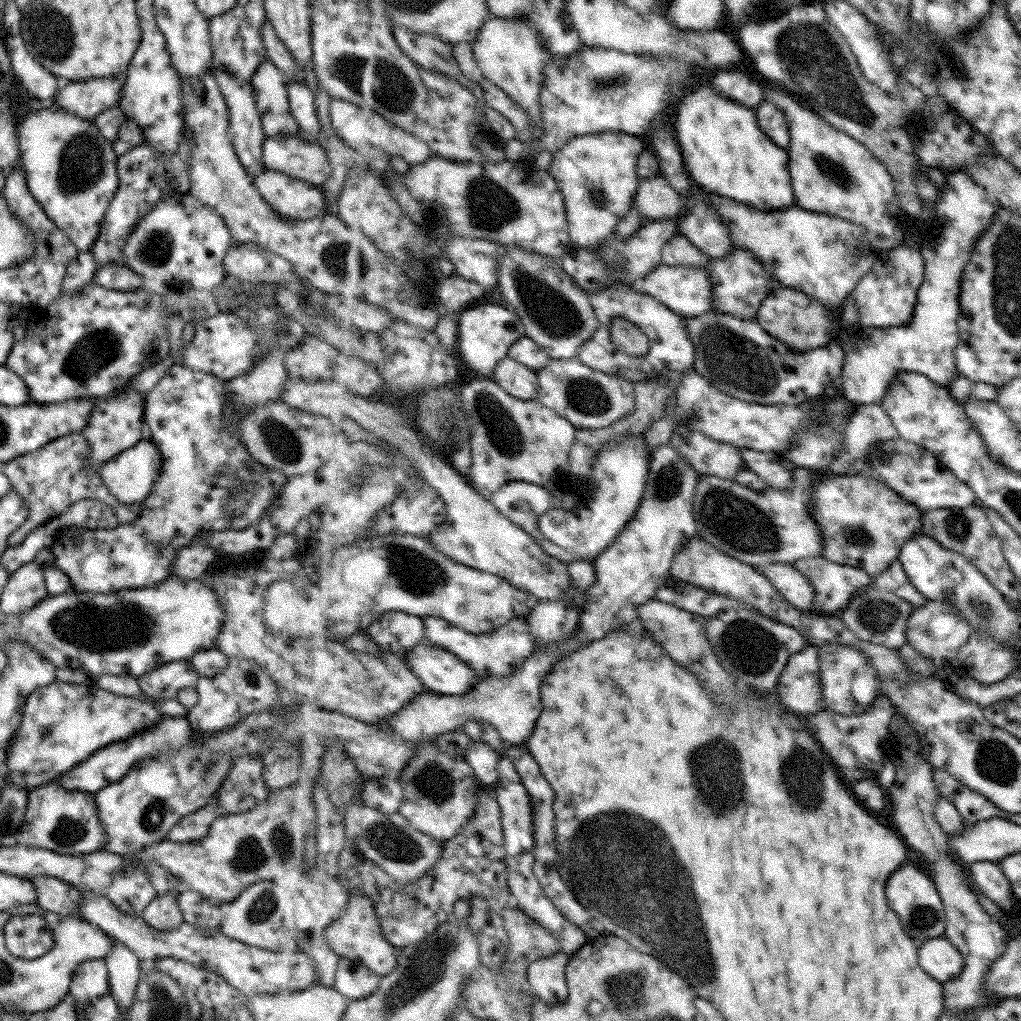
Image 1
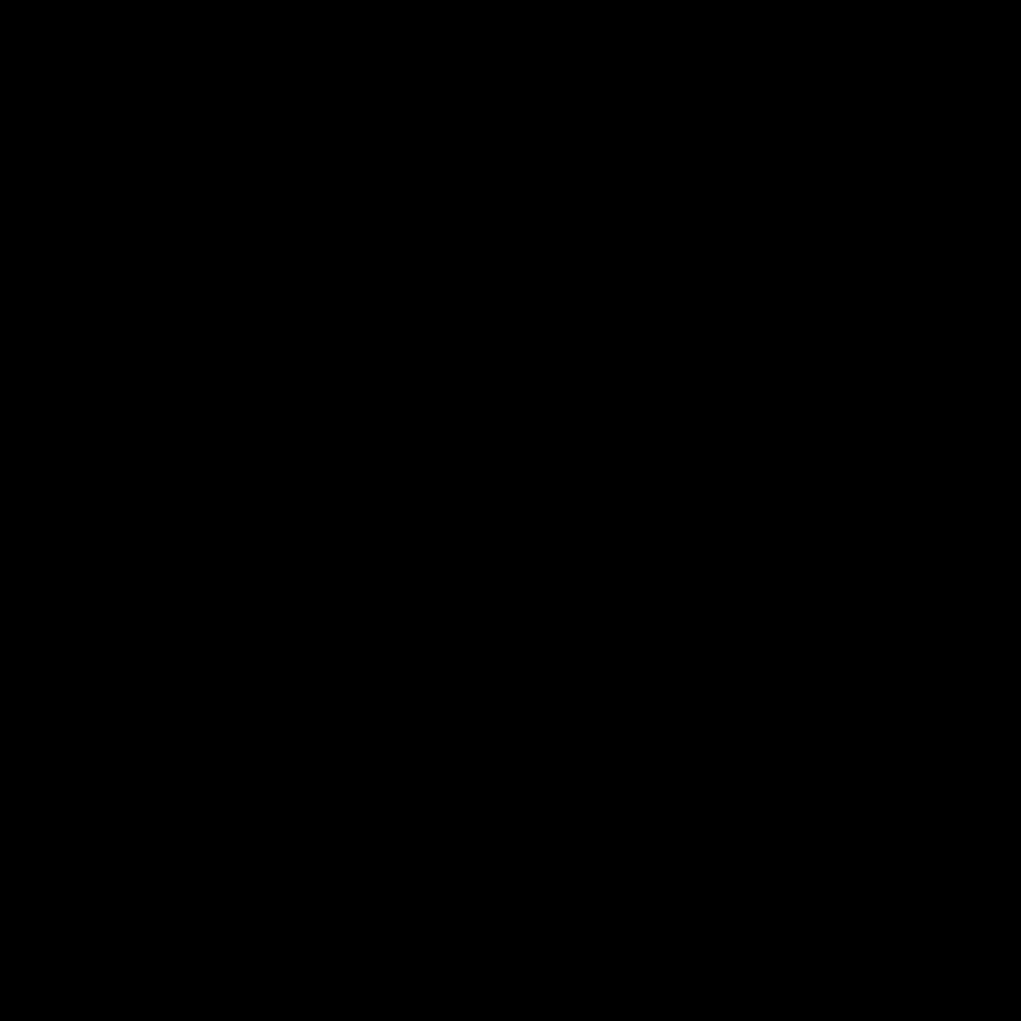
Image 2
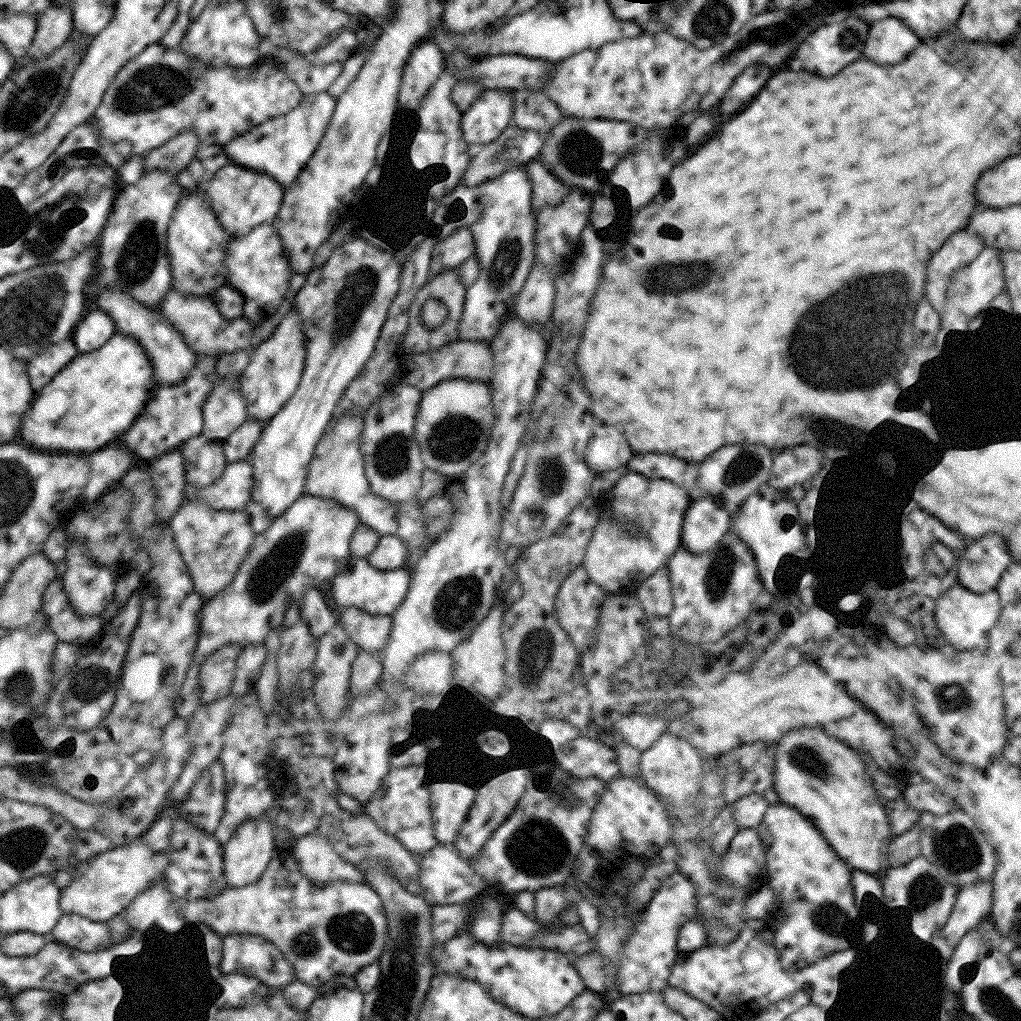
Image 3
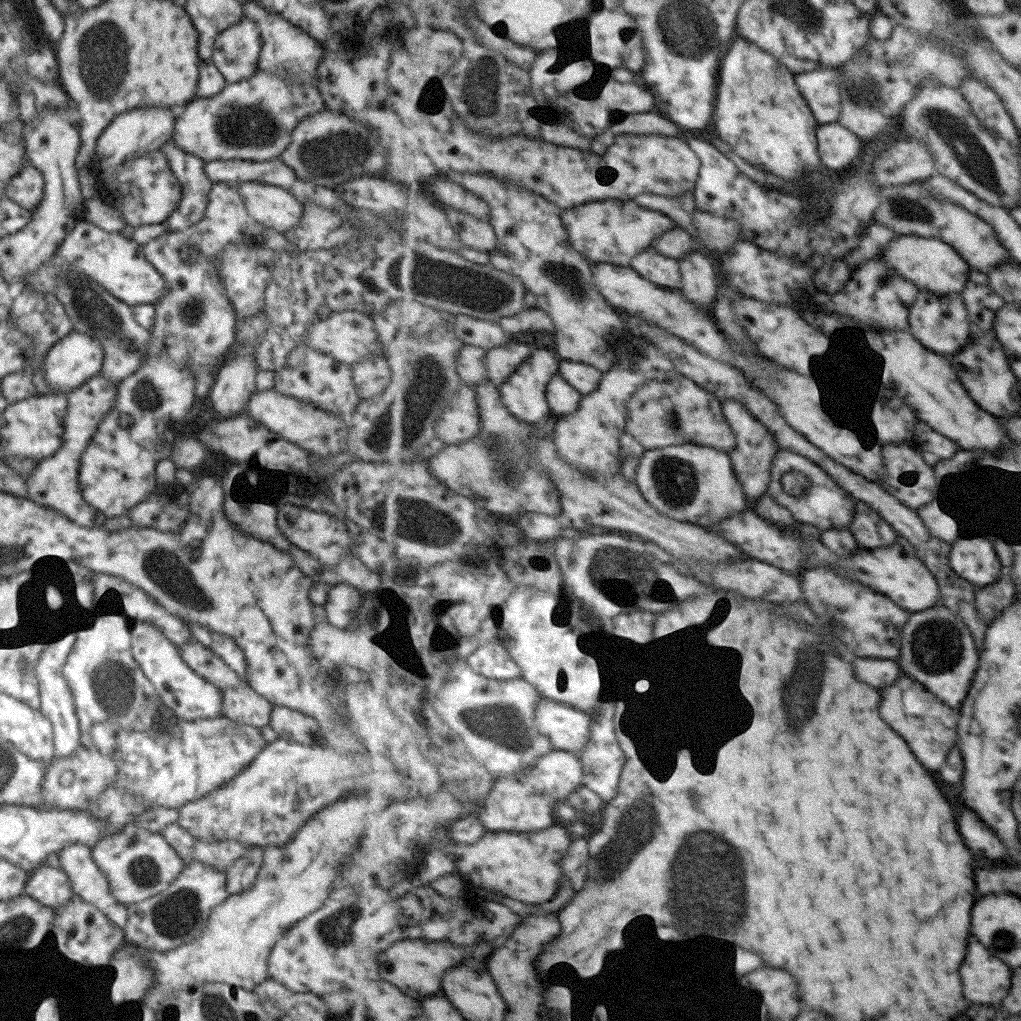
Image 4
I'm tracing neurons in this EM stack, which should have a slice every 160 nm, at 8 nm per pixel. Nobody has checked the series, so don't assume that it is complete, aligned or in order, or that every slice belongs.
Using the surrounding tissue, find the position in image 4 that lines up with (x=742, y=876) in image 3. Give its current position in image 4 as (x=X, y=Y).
(x=190, y=700)

